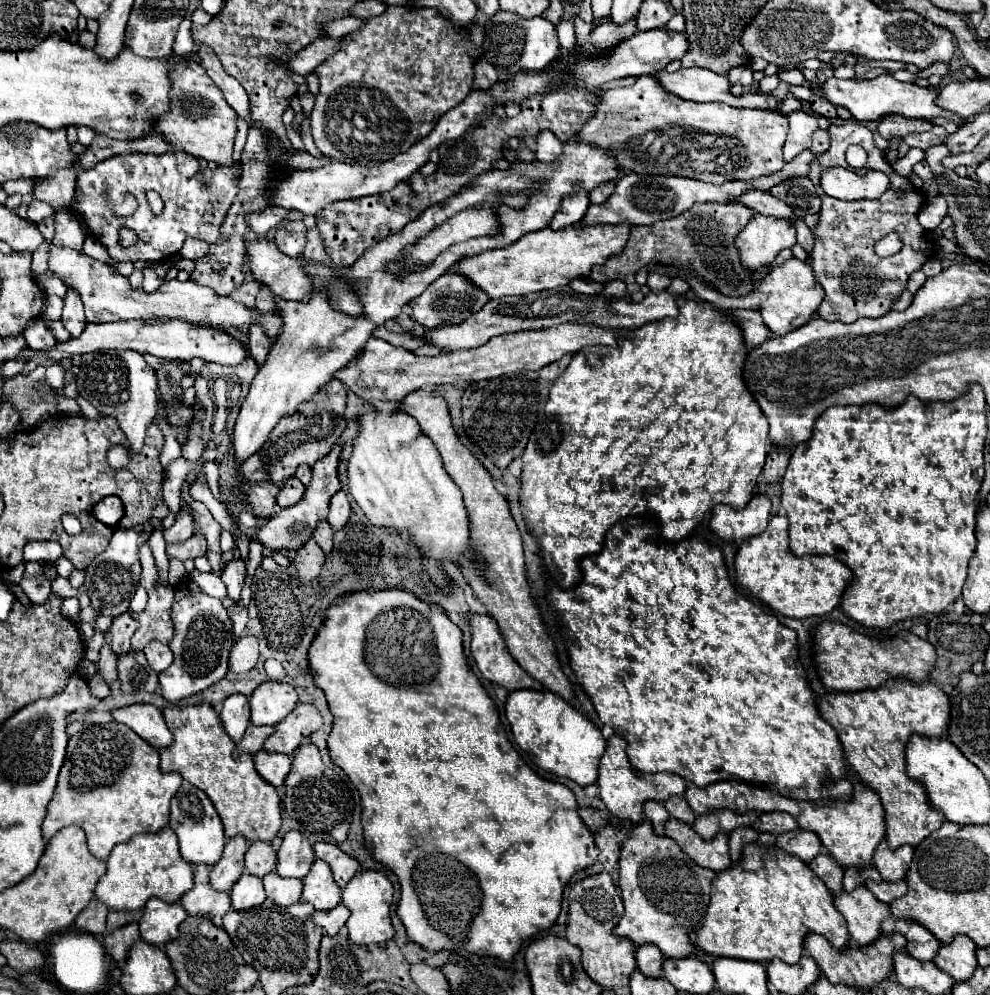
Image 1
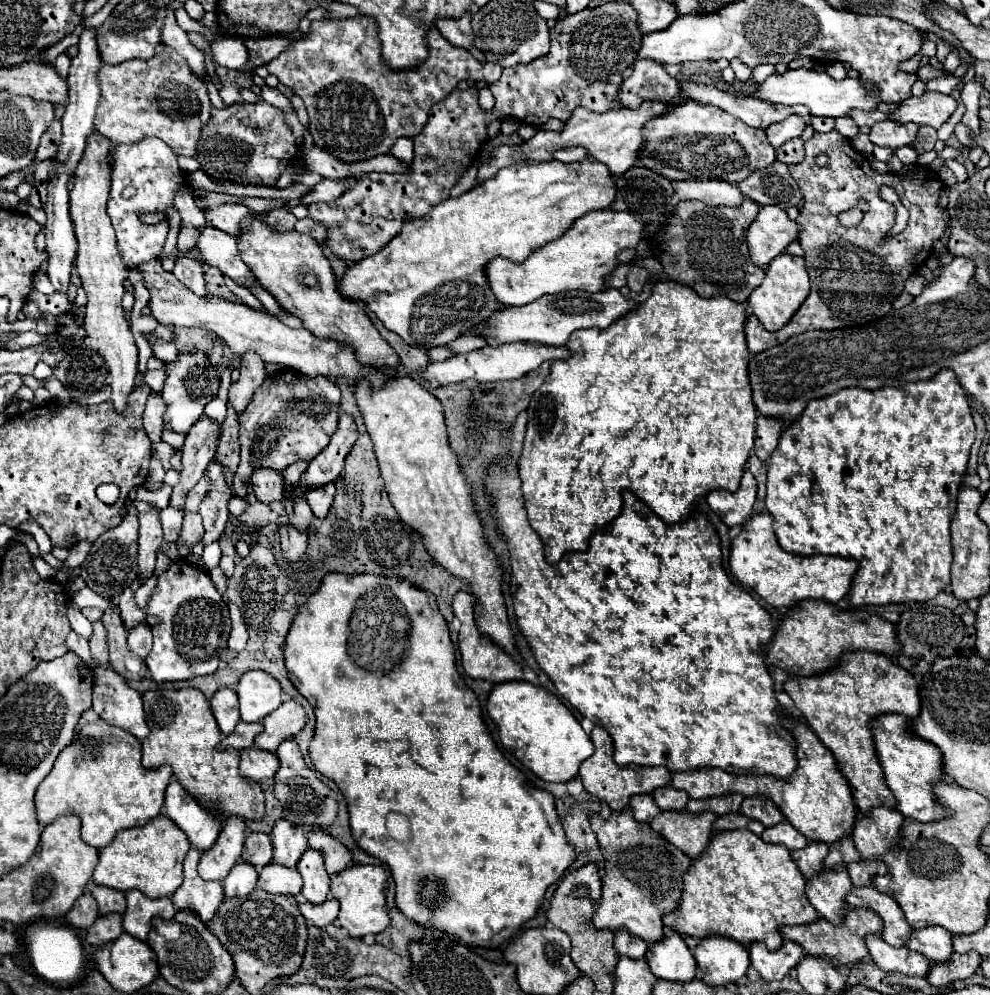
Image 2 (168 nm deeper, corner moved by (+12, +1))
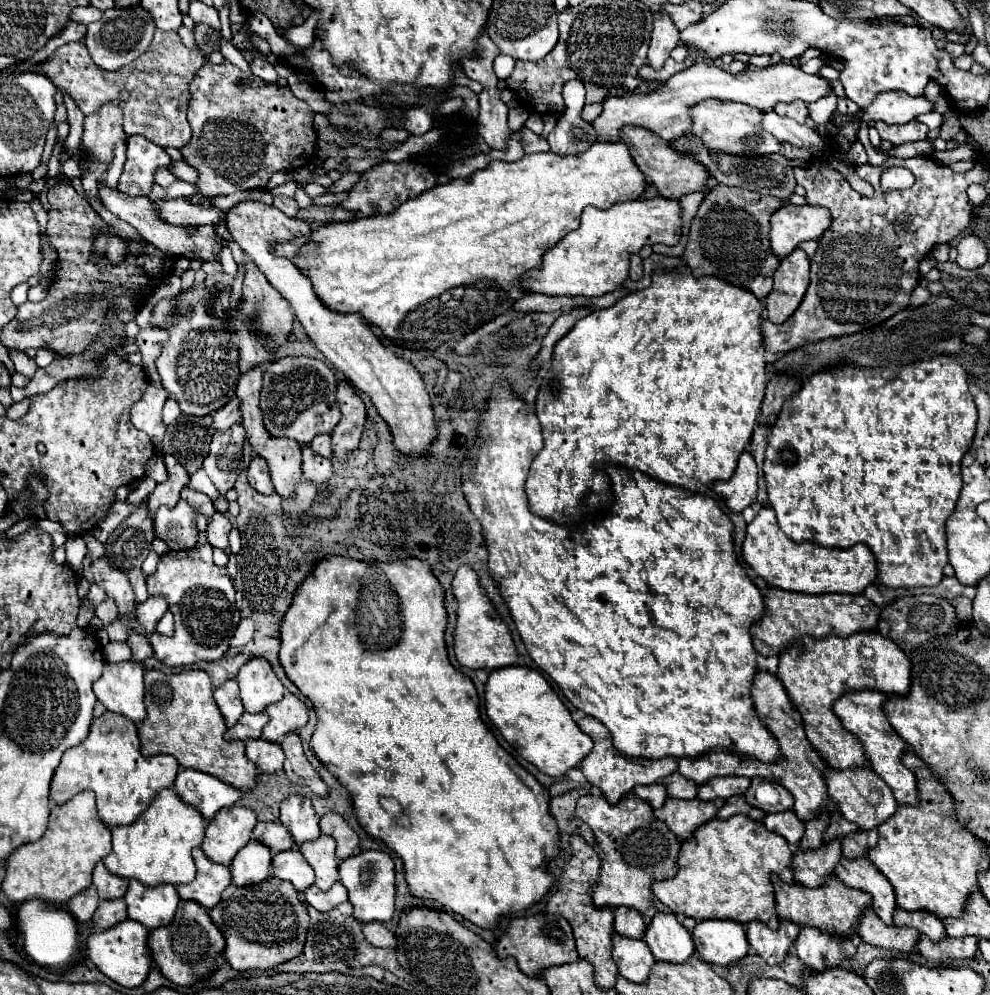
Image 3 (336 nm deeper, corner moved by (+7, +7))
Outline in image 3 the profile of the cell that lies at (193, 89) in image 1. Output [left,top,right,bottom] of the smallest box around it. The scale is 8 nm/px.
[41,31,203,147]

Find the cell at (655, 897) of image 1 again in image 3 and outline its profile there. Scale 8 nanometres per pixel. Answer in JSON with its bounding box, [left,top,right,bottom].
[577,791,681,921]

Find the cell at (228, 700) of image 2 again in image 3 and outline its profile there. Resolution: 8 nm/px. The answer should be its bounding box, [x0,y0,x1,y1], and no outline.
[215,681,243,727]

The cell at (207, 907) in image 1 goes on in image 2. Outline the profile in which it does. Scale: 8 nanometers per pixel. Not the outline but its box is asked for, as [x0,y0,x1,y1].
[172,847,224,923]

